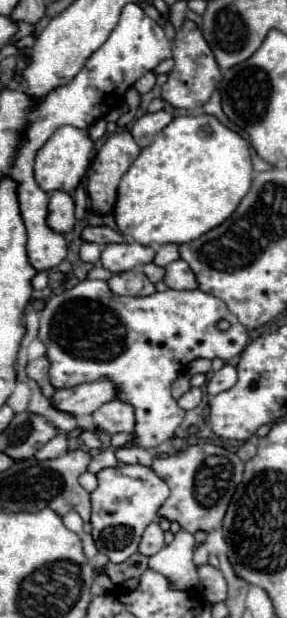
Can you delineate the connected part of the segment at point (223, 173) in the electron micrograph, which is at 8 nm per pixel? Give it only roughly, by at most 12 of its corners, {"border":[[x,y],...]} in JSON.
{"border":[[177,117],[123,175],[127,239],[189,243],[251,187],[249,143]]}

